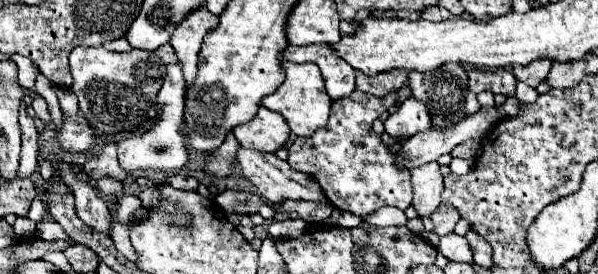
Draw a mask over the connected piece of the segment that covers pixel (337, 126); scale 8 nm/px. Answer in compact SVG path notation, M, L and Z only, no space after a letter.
M359 89L341 101L333 101L325 131L315 131L313 137L307 139L297 137L287 149L287 163L297 171L315 175L327 199L341 211L361 217L371 215L381 207L397 207L405 211L413 199L411 173L407 169L397 169L397 155L373 131L373 121L395 103L397 93L373 97Z

